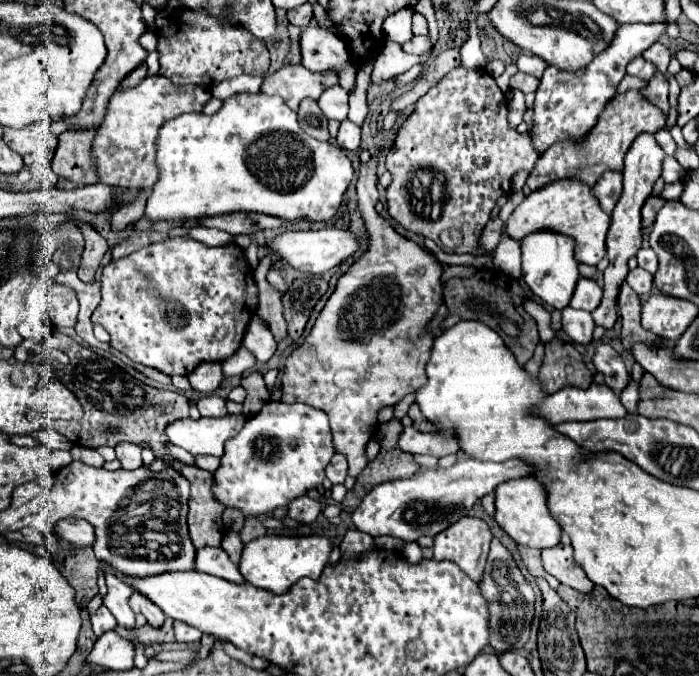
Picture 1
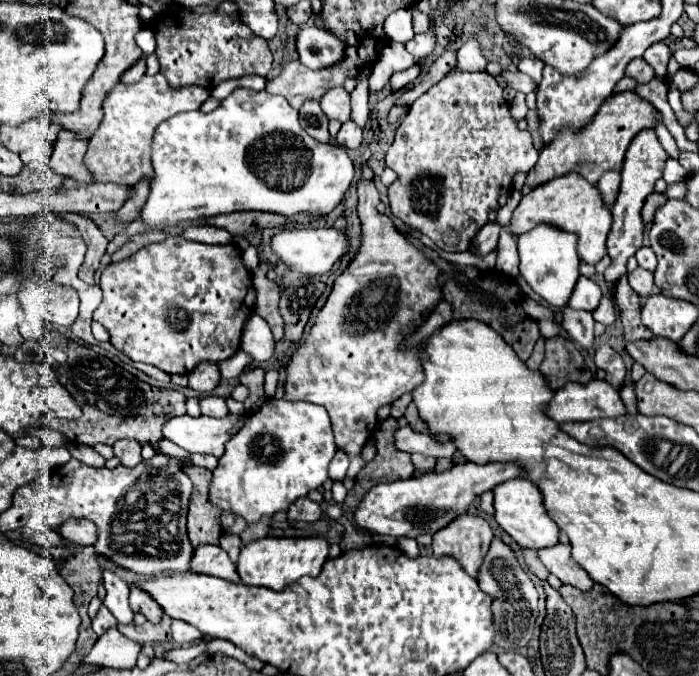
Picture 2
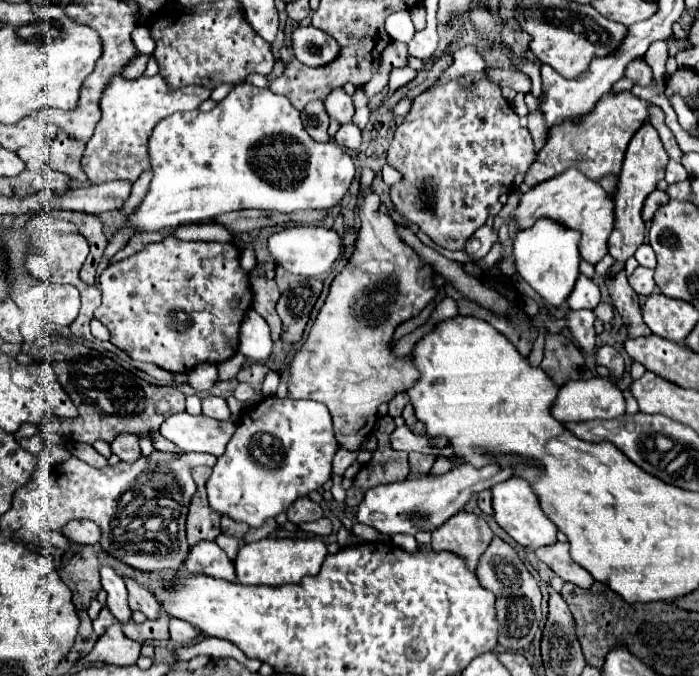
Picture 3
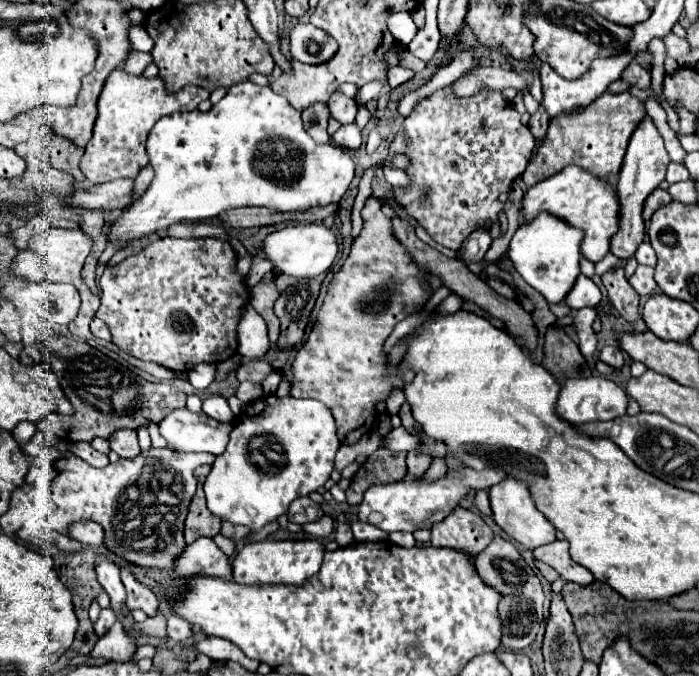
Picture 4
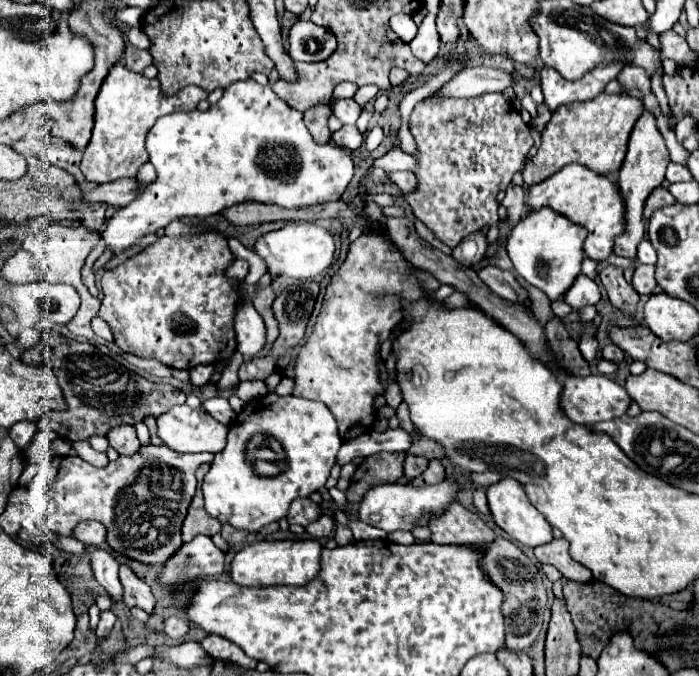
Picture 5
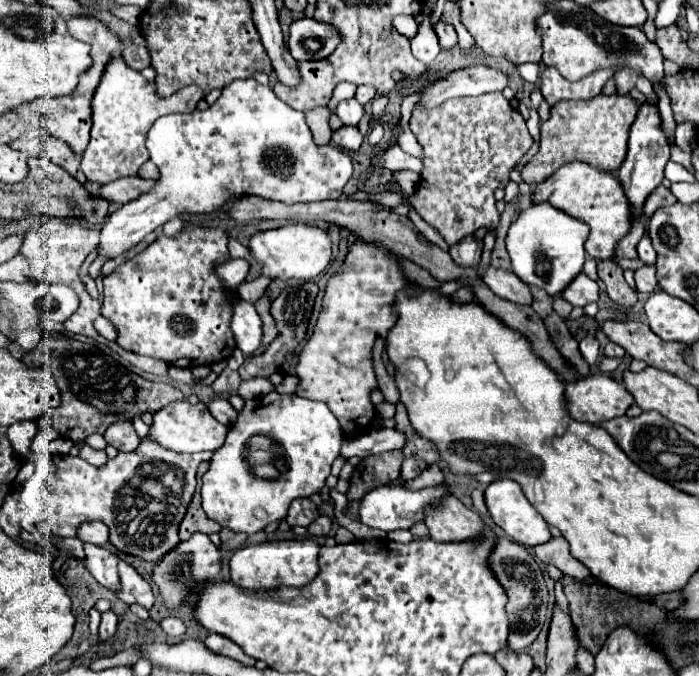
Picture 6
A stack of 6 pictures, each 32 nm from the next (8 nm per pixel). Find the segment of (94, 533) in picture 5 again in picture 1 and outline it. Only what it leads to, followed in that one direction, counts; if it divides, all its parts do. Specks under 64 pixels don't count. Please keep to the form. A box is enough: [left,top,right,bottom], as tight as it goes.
[52,520,94,546]

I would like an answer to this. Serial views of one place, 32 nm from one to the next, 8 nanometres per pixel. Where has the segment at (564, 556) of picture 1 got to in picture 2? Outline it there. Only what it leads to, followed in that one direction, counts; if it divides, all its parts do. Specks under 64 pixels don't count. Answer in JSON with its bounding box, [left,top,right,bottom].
[538,544,592,590]

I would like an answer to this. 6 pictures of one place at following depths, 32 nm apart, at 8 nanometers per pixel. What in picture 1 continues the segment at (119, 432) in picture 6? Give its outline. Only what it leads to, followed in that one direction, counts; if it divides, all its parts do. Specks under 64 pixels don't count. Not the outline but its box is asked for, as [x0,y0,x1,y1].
[114,444,142,470]

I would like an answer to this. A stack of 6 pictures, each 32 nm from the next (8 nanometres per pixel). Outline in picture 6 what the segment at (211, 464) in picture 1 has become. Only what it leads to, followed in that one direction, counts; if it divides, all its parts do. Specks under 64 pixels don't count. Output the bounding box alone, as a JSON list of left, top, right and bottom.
[12,440,212,562]

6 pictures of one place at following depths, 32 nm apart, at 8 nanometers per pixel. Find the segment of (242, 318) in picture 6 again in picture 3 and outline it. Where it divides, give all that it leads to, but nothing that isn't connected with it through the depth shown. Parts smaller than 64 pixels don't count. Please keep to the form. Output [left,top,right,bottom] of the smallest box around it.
[238,308,272,362]

